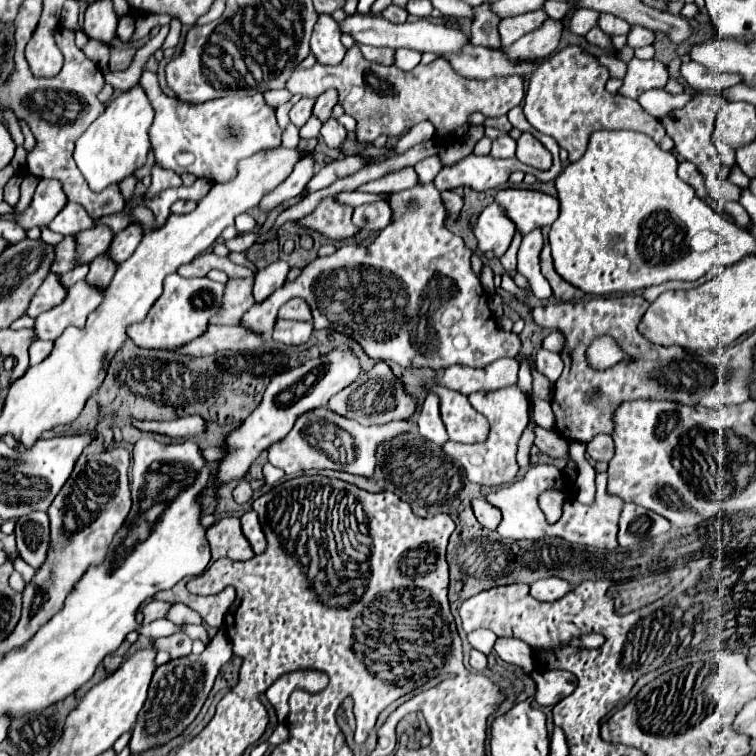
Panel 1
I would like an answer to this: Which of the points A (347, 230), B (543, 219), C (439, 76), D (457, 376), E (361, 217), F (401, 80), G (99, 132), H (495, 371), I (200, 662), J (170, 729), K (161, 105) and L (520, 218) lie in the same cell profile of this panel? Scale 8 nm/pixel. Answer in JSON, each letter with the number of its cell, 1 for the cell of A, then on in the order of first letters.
{"A":1,"B":2,"C":3,"D":4,"E":5,"F":3,"G":6,"H":4,"I":7,"J":7,"K":8,"L":2}

